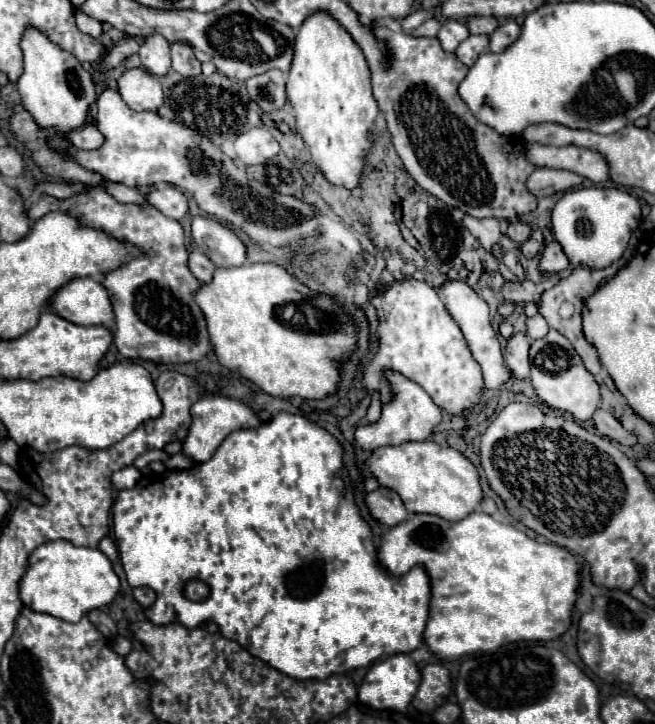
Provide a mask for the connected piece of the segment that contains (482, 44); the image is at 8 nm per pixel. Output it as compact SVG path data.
M469 35L469 37L457 47L455 55L457 55L457 59L459 59L463 65L471 67L485 49L487 49L487 35Z

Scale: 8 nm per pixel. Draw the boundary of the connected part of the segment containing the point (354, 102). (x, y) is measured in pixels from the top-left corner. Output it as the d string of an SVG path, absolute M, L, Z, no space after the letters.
M315 11L303 21L297 29L293 51L287 97L295 109L297 131L309 145L311 157L323 175L331 183L351 189L359 183L363 155L371 149L367 129L379 113L363 51L327 11Z

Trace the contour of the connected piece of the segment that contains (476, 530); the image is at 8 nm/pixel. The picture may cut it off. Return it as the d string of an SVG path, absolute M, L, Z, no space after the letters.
M473 511L461 521L445 521L435 515L413 515L391 527L377 545L377 563L391 575L405 575L413 567L423 567L431 581L431 611L423 633L425 645L439 659L455 661L477 651L493 651L515 641L551 641L563 635L571 623L571 609L577 599L579 563L563 547L539 543L508 525L496 511L487 515Z

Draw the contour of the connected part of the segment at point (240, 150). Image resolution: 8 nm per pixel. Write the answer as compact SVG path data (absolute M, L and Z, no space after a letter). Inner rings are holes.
M253 127L235 139L235 153L245 165L259 165L279 153L279 143L263 127Z

